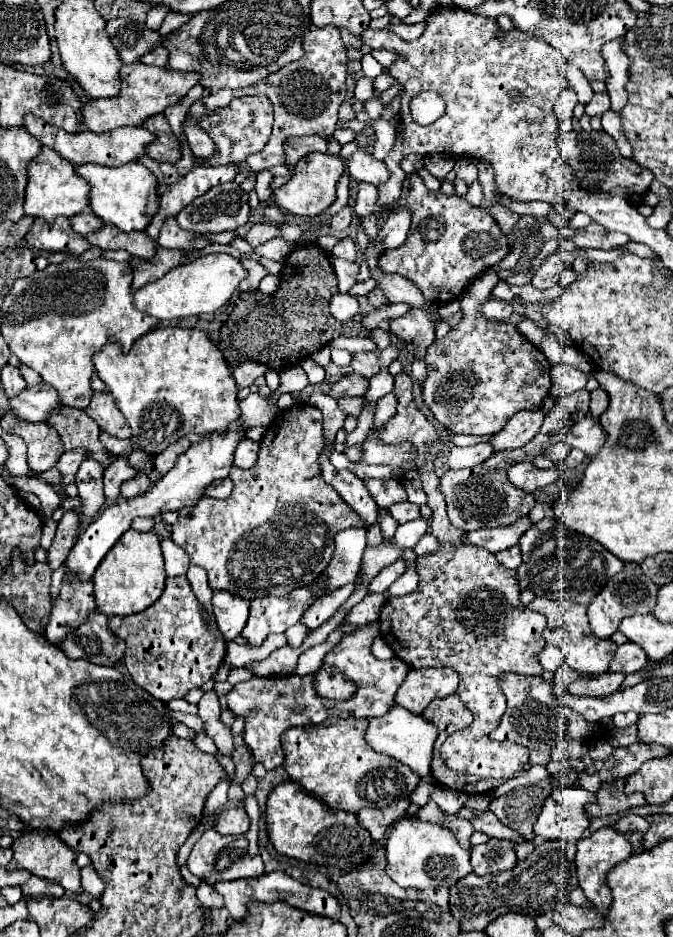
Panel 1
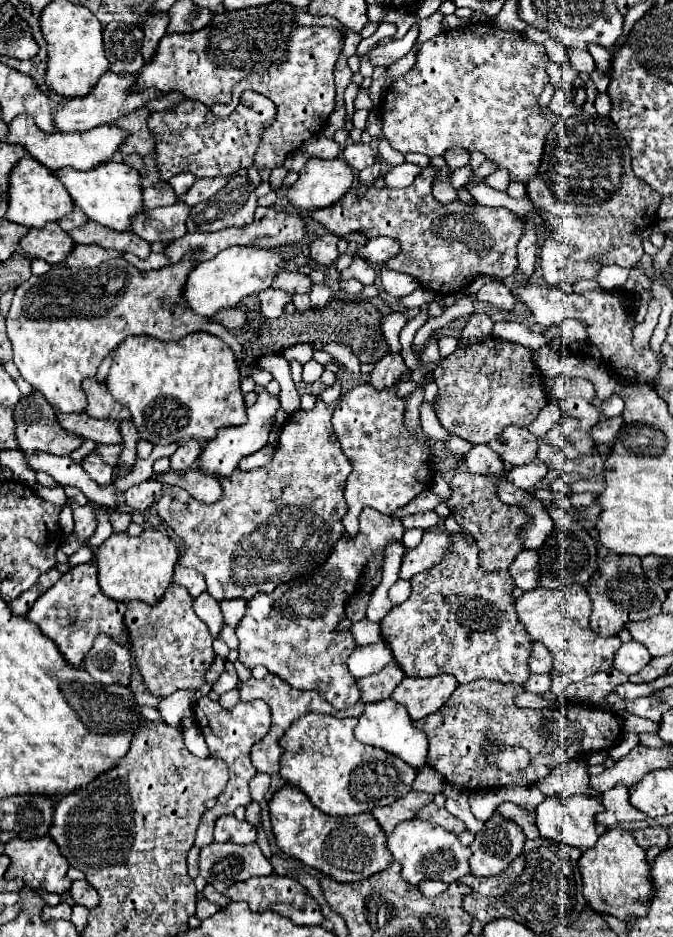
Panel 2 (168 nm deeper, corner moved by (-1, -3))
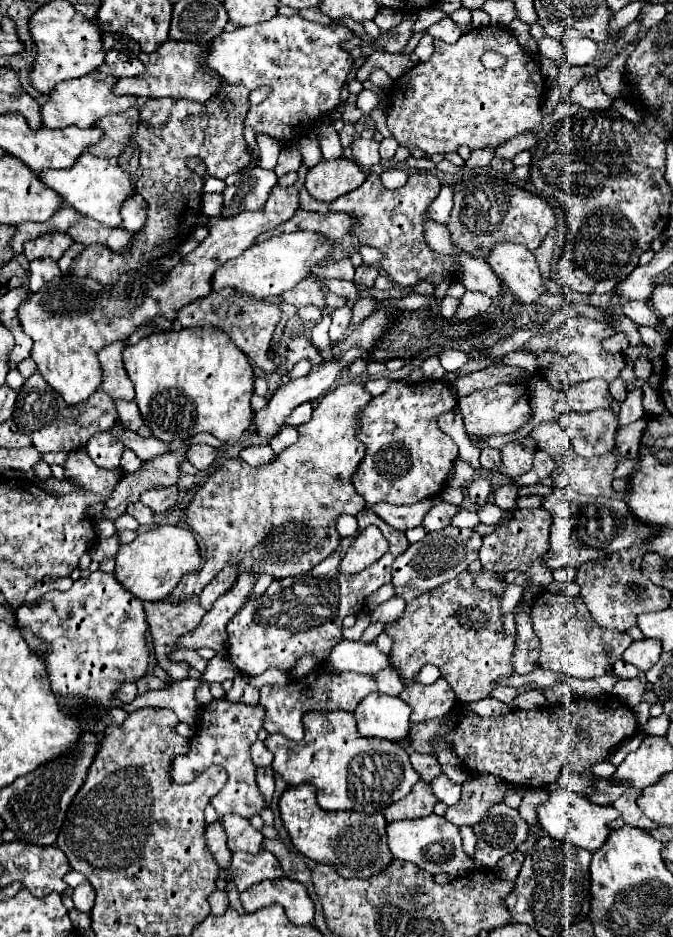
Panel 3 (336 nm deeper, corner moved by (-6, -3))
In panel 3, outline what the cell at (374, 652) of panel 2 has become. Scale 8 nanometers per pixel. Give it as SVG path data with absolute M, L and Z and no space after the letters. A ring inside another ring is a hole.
M341 641L331 649L325 669L331 673L355 671L355 673L377 673L379 669L389 667L387 655L377 649L377 645L365 645L361 641Z

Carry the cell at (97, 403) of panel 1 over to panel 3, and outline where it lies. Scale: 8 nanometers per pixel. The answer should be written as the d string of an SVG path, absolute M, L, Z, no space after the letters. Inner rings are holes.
M115 341L99 351L99 361L103 367L103 383L101 389L107 391L115 401L127 399L131 401L135 397L135 389L131 385L131 379L125 373L121 353L125 349L125 341Z

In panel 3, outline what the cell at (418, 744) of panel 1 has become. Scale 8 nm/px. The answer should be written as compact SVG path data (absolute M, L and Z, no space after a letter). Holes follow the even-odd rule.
M371 693L355 707L353 715L357 721L357 729L363 737L397 741L409 735L411 707L399 697Z

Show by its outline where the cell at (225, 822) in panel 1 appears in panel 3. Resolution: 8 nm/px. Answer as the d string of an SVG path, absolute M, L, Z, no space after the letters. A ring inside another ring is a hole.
M225 815L221 819L221 825L223 825L225 835L227 835L229 851L233 851L233 853L243 851L243 853L251 853L251 855L261 851L263 835L261 835L261 831L253 829L245 817Z

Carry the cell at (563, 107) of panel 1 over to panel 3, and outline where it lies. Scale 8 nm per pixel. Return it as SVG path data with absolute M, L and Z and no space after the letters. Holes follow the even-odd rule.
M543 37L543 39L539 39L537 41L537 45L539 45L539 51L541 51L541 55L545 55L545 57L551 57L553 61L559 61L559 59L565 59L565 53L563 53L563 49L561 49L561 43L557 43L555 39L551 39L551 37Z

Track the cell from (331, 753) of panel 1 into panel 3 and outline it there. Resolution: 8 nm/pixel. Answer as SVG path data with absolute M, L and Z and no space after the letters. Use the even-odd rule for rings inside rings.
M347 711L305 713L303 727L305 727L305 737L299 743L285 739L283 735L269 735L265 739L265 745L269 751L273 751L275 759L273 759L271 767L283 777L283 781L289 785L299 785L299 783L315 785L319 805L325 811L349 809L349 811L359 811L359 813L381 813L391 803L405 797L411 791L411 787L419 781L417 771L409 763L407 751L401 749L395 741L361 737L357 731L353 713L347 713Z

